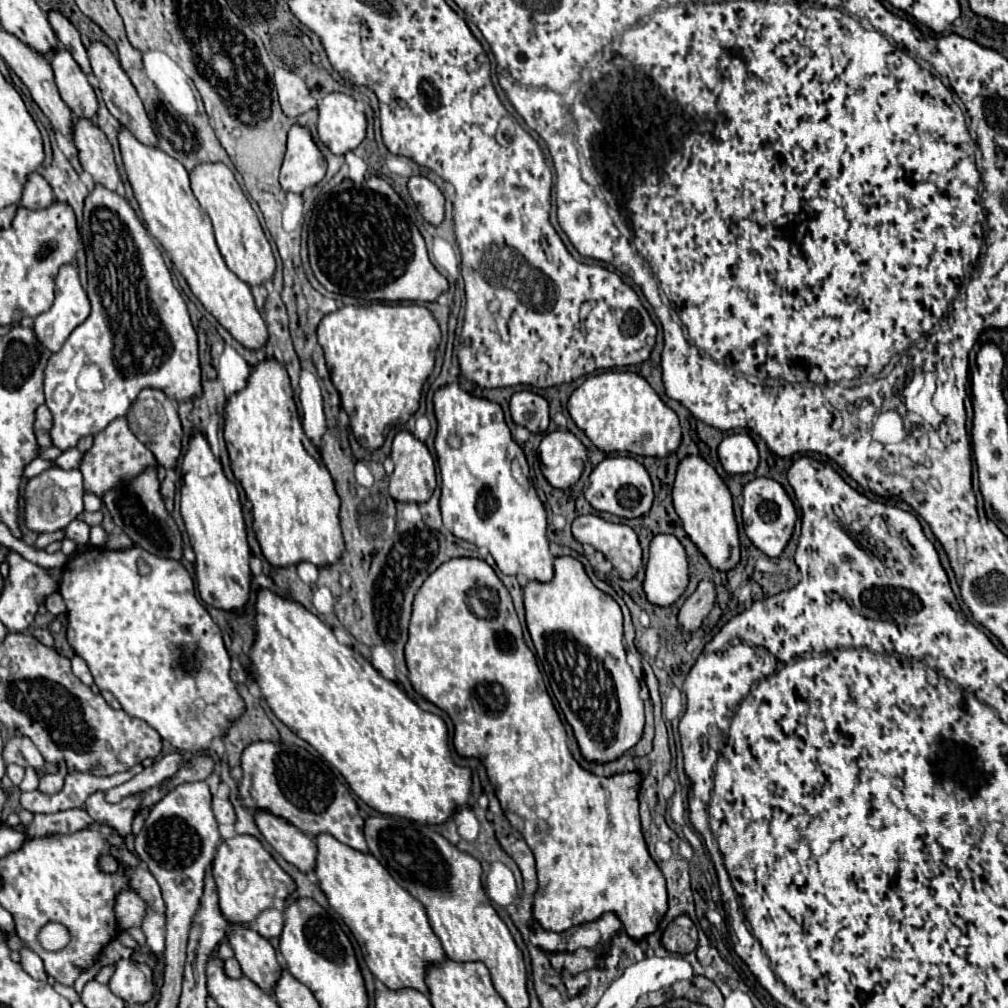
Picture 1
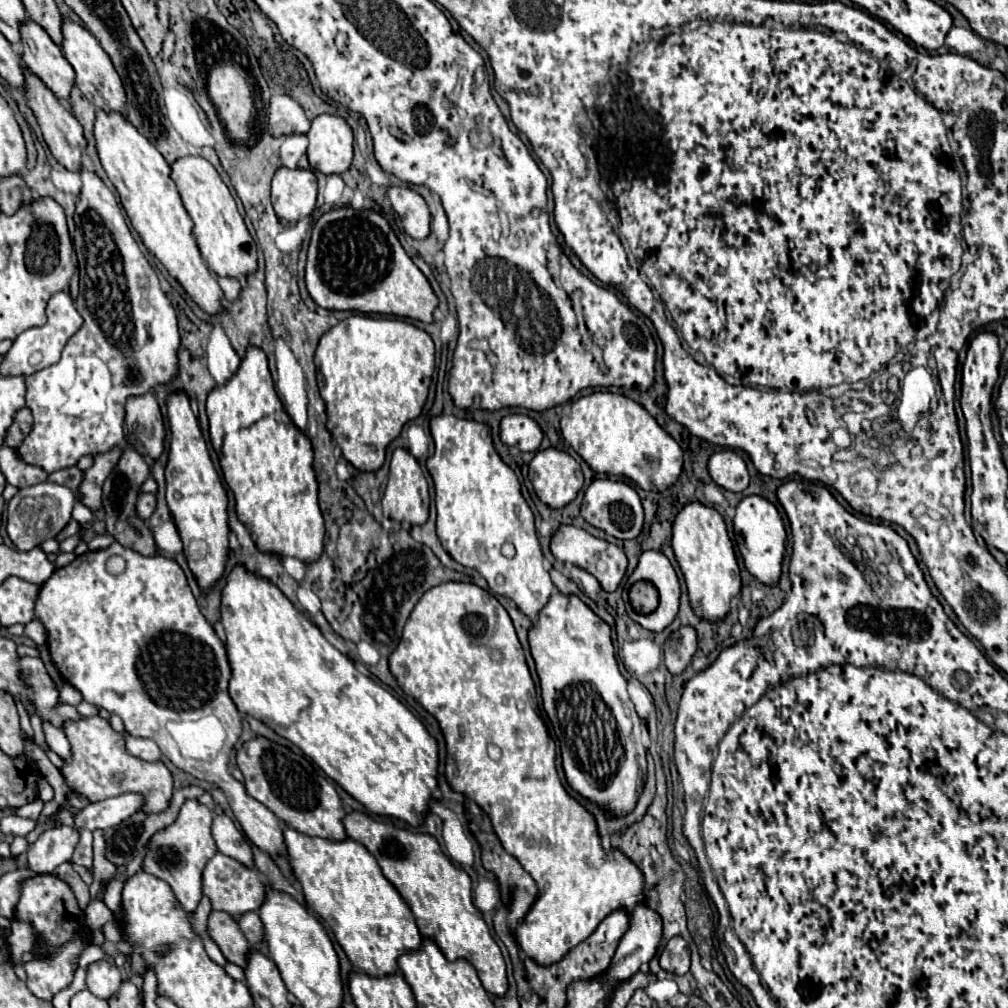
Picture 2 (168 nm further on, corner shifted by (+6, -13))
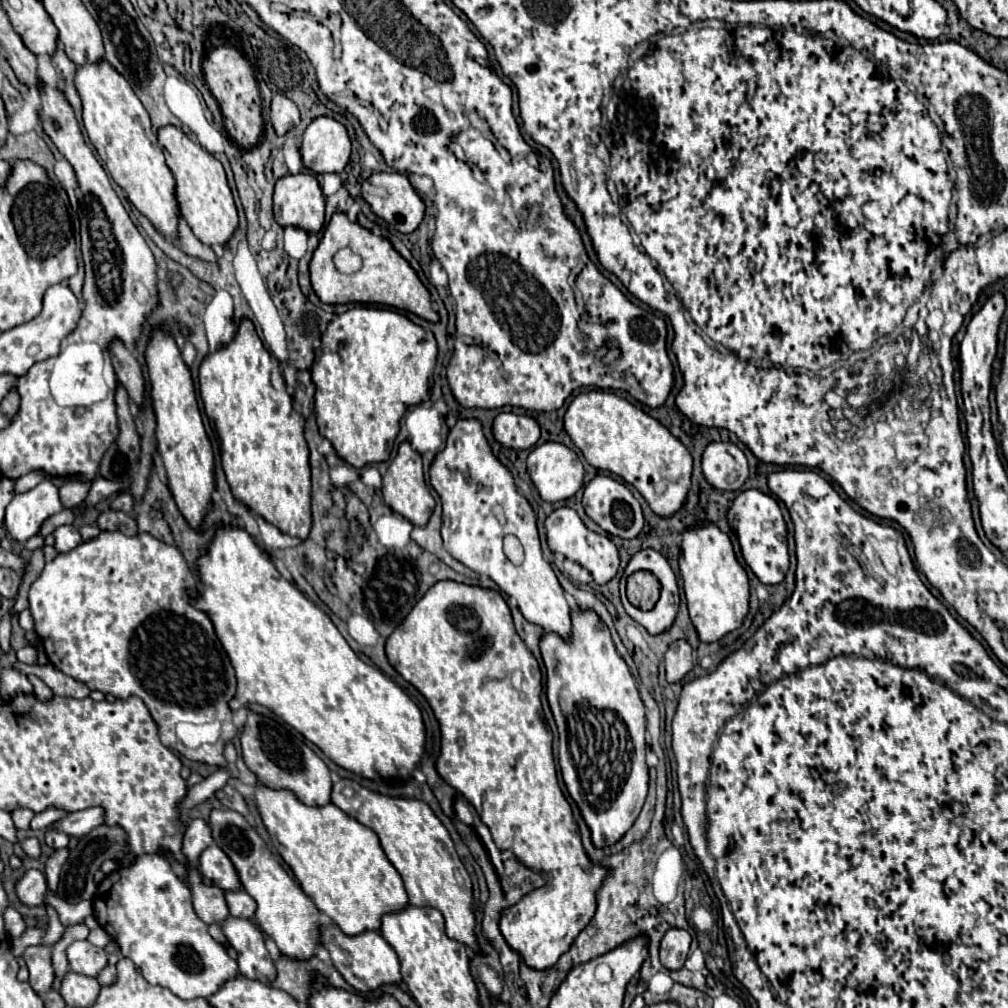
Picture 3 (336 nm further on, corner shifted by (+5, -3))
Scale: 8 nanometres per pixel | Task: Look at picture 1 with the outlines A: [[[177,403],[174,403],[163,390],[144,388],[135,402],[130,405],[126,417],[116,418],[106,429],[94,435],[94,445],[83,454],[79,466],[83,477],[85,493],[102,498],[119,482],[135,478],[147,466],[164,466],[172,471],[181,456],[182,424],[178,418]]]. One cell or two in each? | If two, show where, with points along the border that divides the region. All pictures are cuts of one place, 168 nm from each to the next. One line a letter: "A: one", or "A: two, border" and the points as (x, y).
A: two, border (125, 417), (130, 431), (153, 455), (157, 464)

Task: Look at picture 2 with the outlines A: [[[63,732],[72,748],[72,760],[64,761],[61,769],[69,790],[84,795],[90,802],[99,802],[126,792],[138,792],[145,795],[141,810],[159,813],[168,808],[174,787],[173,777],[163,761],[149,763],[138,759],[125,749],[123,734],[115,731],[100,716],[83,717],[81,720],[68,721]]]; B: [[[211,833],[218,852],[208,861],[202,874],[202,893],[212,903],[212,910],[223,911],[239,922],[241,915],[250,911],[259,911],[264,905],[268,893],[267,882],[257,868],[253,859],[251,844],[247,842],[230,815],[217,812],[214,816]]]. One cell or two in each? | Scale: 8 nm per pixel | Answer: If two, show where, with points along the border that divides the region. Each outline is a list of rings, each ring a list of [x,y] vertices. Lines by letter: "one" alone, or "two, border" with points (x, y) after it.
A: one
B: two, border (218, 852), (227, 854), (247, 866), (254, 867)

